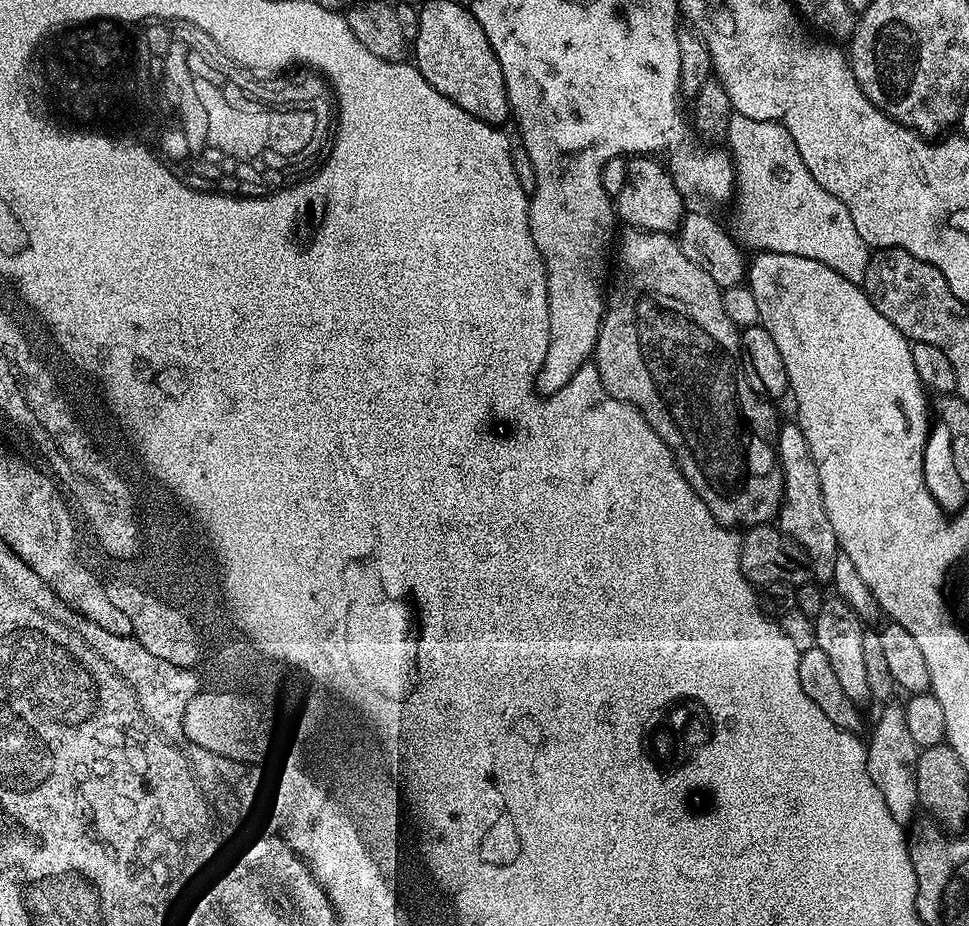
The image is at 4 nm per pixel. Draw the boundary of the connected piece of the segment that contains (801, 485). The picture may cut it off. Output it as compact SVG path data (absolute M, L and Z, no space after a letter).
M781 423L776 435L776 456L780 460L784 483L784 499L780 501L778 527L791 540L797 540L804 547L806 554L812 559L815 579L831 581L834 562L840 552L840 541L836 539L834 526L830 526L830 514L826 514L818 466L814 462L814 454L810 454L810 442L806 442L806 434L802 434L799 424Z

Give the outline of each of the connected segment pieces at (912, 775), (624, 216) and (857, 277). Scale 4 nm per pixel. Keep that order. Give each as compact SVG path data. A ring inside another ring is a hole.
M888 702L883 705L880 717L872 728L872 737L867 737L868 769L870 778L878 790L882 790L882 798L886 798L886 806L890 806L890 814L899 824L911 825L917 815L920 795L916 789L916 763L921 754L914 737L910 734L910 726L906 726L904 704Z
M640 154L631 157L627 163L626 181L615 197L614 211L625 225L642 228L645 232L675 233L684 220L686 200L673 182L670 172L655 157Z
M734 114L728 123L727 140L726 151L736 168L734 204L740 207L740 228L753 244L753 249L814 258L816 262L838 270L842 278L863 285L870 245L864 241L862 234L858 234L846 205L814 182L814 174L806 170L806 162L802 162L802 154L798 154L798 146L794 146L794 138L790 138L788 131L773 120L755 120Z

